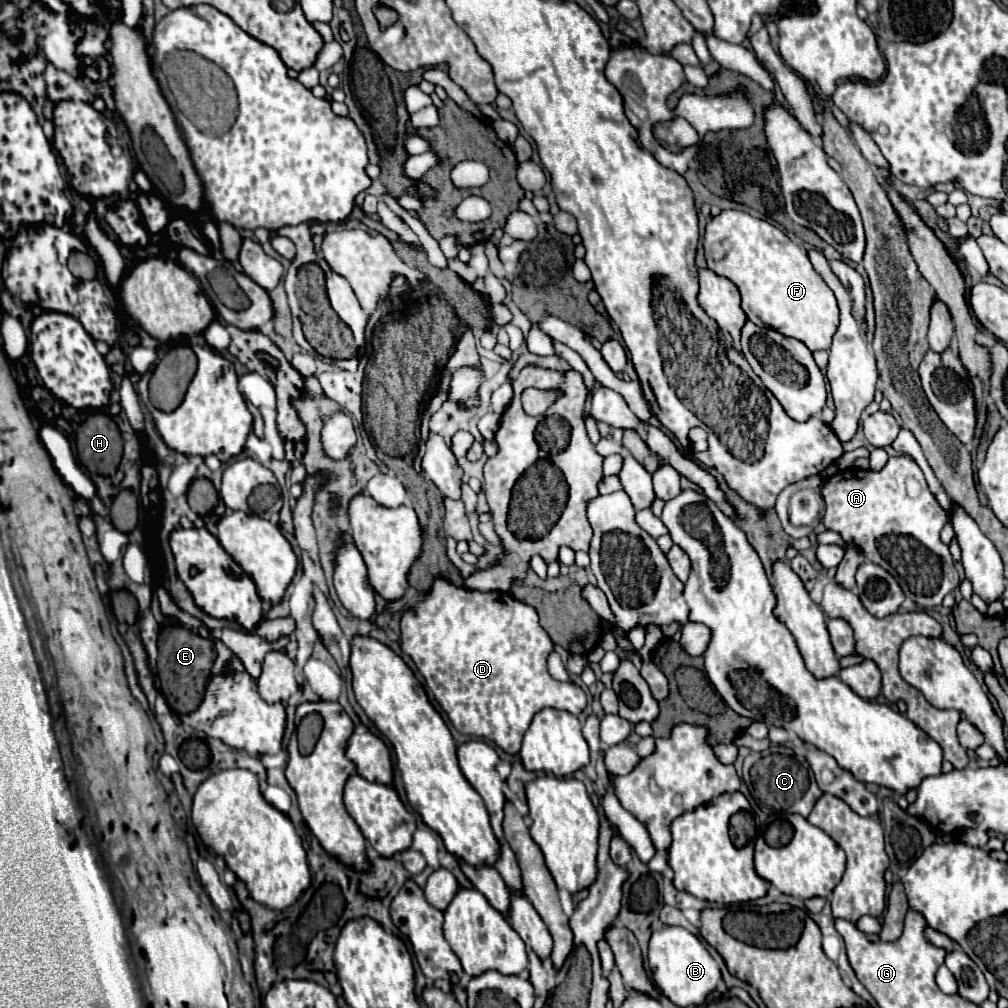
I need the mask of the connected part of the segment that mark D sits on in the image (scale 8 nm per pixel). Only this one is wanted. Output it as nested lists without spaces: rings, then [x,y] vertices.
[[[436,578],[430,592],[426,592],[414,608],[408,608],[402,614],[400,648],[412,658],[426,680],[426,688],[434,694],[454,728],[466,736],[482,736],[506,754],[518,754],[522,736],[534,714],[540,710],[556,708],[578,716],[586,708],[586,694],[580,686],[564,684],[550,676],[548,656],[554,650],[554,642],[538,624],[536,610],[508,592],[474,592],[456,586],[446,578]]]

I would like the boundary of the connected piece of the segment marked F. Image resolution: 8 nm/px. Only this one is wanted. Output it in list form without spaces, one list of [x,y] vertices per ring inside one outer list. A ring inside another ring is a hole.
[[[722,210],[706,224],[704,256],[710,270],[736,284],[748,320],[792,336],[812,352],[830,348],[840,322],[836,298],[810,266],[806,250],[794,244],[782,230],[748,212]]]

